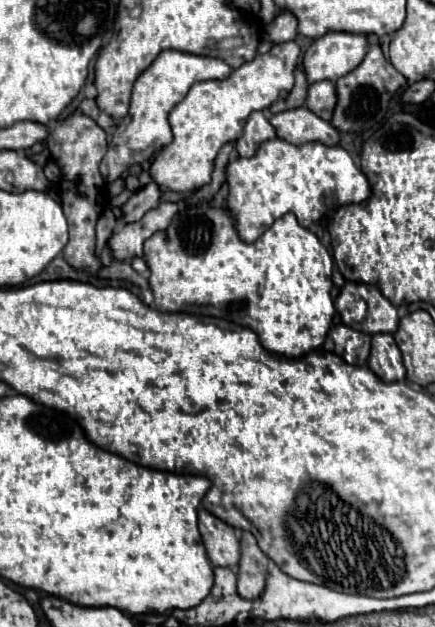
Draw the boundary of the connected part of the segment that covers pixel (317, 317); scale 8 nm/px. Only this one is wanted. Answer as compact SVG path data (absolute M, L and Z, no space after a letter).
M197 206L179 214L167 232L157 232L145 242L145 262L149 266L149 284L157 310L213 314L241 326L249 326L261 338L261 344L285 358L299 358L317 350L331 328L335 306L329 292L333 287L334 259L313 232L297 224L293 214L275 220L273 226L253 244L243 244L231 224L227 210Z

